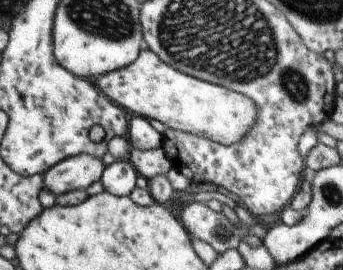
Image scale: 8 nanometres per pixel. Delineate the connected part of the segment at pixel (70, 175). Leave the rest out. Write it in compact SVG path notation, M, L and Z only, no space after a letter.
M78 154L78 156L70 156L60 161L58 164L49 168L44 174L43 189L56 194L64 194L70 190L78 190L78 188L88 188L93 182L100 181L105 166L100 158L90 156L90 154Z

